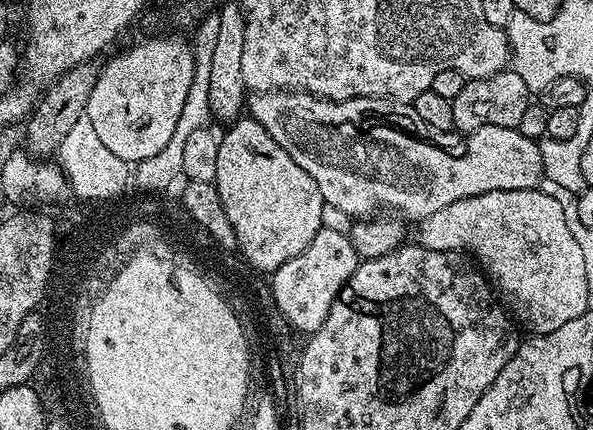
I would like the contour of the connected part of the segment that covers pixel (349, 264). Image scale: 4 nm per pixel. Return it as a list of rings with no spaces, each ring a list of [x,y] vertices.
[[[329,225],[322,226],[321,231],[315,233],[311,245],[307,245],[299,257],[291,257],[291,261],[279,265],[279,269],[271,276],[274,301],[280,318],[285,318],[297,331],[318,331],[323,321],[327,321],[327,313],[331,313],[335,297],[351,273],[355,273],[358,262],[359,256],[350,236],[344,230],[341,232]]]

